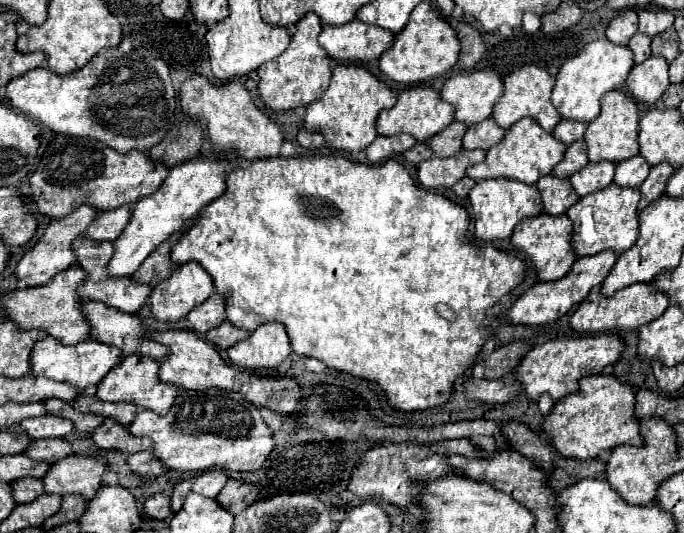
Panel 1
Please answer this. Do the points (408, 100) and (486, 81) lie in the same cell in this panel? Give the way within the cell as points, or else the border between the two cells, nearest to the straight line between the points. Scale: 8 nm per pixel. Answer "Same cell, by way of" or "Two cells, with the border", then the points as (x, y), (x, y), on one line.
Two cells, with the border (439, 93), (441, 94), (442, 100), (444, 100), (444, 102), (448, 102), (448, 104), (452, 104), (452, 106), (454, 107), (455, 120)

